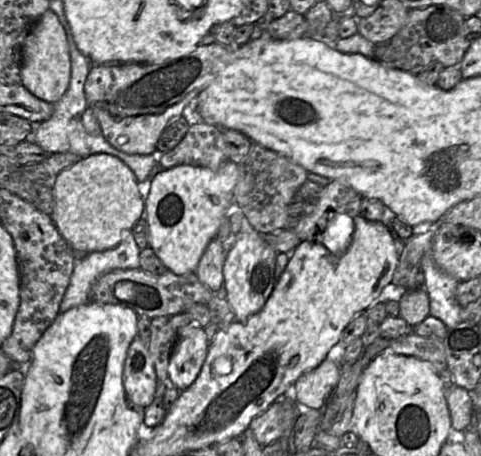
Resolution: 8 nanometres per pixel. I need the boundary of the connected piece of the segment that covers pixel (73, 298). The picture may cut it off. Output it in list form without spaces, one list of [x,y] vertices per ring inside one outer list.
[[[129,230],[116,247],[78,256],[59,312],[91,301],[92,286],[103,274],[115,269],[140,268],[140,251],[133,232]]]

